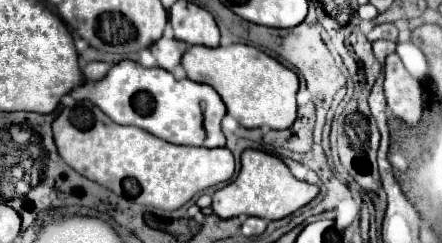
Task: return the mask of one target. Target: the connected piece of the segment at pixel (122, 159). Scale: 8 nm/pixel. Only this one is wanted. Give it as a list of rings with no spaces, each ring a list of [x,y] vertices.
[[[88,101],[64,107],[54,119],[52,131],[60,157],[74,171],[118,195],[140,201],[140,205],[164,211],[182,207],[198,191],[228,181],[234,173],[234,157],[226,147],[204,149],[172,145],[138,127],[116,125]]]

